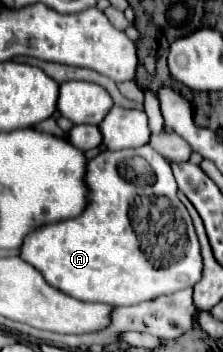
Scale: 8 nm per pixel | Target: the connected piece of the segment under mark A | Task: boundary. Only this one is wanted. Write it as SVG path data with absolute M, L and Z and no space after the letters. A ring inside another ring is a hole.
M144 144L140 148L134 150L126 150L126 152L110 152L104 150L100 152L96 158L92 158L86 164L86 176L84 176L86 188L88 188L88 204L84 208L84 212L76 218L68 218L56 224L42 224L40 228L34 228L32 232L26 234L22 246L20 246L20 258L24 262L28 262L30 266L34 266L44 280L48 280L48 284L52 288L58 288L60 292L66 292L68 296L82 300L82 302L90 302L90 304L110 304L110 306L132 306L144 300L152 300L156 296L168 294L168 292L176 292L180 288L188 288L192 284L196 284L202 276L202 256L200 256L200 244L190 220L190 214L186 208L180 208L180 200L178 200L178 188L176 188L176 180L172 176L172 168L170 162L158 154L150 144ZM136 196L164 196L172 202L174 210L176 210L176 220L174 222L174 248L178 248L180 242L184 242L184 246L180 248L180 260L172 262L172 266L168 268L154 268L144 252L140 250L136 232L132 228L132 220L128 216L130 204Z

